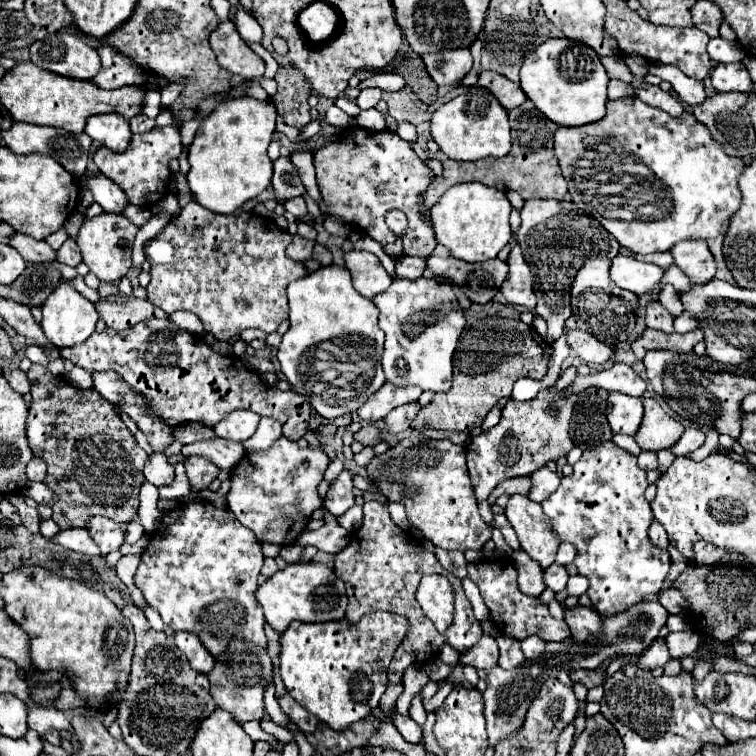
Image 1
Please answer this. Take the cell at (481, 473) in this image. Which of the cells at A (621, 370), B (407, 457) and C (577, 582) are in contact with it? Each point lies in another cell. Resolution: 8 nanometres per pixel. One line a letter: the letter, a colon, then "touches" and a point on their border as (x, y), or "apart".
A: touches (568, 395)
B: touches (469, 476)
C: apart

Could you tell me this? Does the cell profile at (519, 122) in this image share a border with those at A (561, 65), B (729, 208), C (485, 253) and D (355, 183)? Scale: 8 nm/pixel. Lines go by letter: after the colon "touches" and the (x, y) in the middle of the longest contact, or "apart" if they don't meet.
A: touches (542, 112)
B: touches (558, 162)
C: touches (466, 182)
D: touches (423, 195)

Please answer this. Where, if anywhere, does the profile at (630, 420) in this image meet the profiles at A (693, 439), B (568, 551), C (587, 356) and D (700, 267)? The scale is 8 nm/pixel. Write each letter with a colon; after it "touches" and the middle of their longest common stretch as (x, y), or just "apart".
A: apart
B: apart
C: apart
D: apart

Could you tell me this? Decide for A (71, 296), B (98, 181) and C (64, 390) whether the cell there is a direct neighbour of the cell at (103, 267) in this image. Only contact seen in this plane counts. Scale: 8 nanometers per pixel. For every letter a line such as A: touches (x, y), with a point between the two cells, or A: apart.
A: apart
B: touches (112, 212)
C: apart

